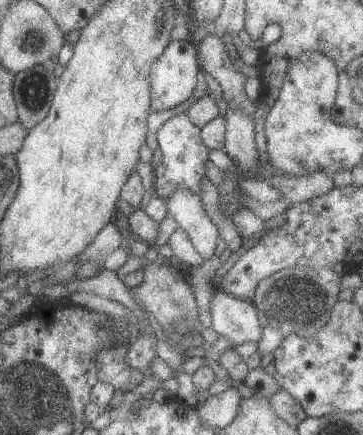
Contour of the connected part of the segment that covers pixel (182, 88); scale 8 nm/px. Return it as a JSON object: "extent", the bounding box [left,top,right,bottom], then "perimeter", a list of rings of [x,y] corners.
{"extent":[149,40,200,111],"perimeter":[[[190,40],[170,41],[149,72],[151,110],[163,111],[184,102],[196,86],[199,71],[200,66],[194,43]]]}

